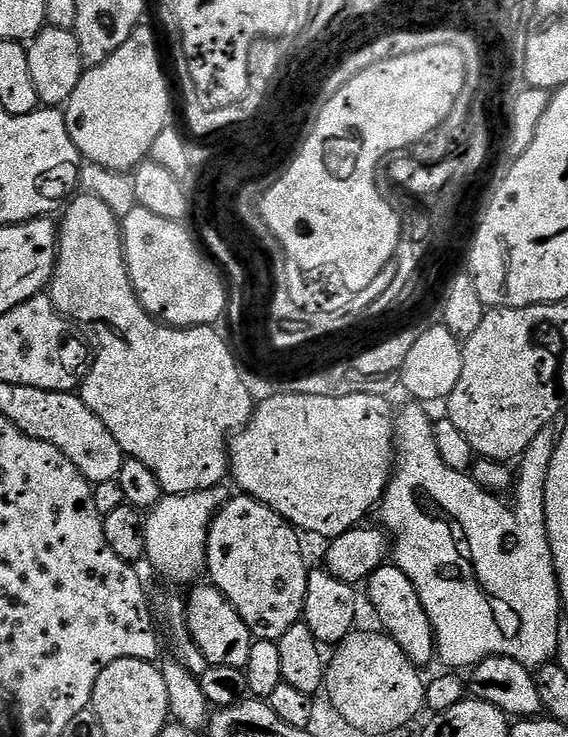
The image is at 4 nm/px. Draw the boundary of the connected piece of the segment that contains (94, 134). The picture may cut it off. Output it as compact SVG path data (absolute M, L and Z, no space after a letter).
M147 26L135 28L132 37L122 42L122 46L118 46L118 50L114 50L106 62L91 65L78 82L78 90L70 94L63 114L70 138L74 138L74 146L78 146L81 157L87 163L125 174L145 163L154 140L164 128L169 127L171 120L168 119L172 116L172 96L168 93L168 80L160 65L155 34Z

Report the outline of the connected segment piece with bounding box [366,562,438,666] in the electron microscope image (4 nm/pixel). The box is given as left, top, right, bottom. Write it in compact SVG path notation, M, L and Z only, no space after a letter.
M385 562L381 568L374 570L374 574L366 581L368 588L367 603L382 620L384 632L402 646L406 658L417 666L425 666L431 660L437 659L436 635L430 626L430 618L426 618L426 610L422 606L422 598L418 598L418 590L414 590L414 582L396 568L395 563Z

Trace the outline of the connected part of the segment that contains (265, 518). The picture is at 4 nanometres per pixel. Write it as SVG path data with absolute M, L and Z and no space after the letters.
M236 494L233 500L232 497L225 499L224 503L220 505L220 511L216 513L216 517L208 528L207 575L209 577L212 575L211 583L234 606L234 610L238 610L242 622L246 622L246 626L252 631L252 635L256 640L278 641L282 638L282 634L286 634L286 630L290 630L290 626L301 623L304 615L304 603L306 602L306 590L308 589L310 564L304 561L304 548L300 545L300 539L302 539L301 533L293 528L288 521L281 518L273 508L258 502L253 496L245 496L243 494Z

